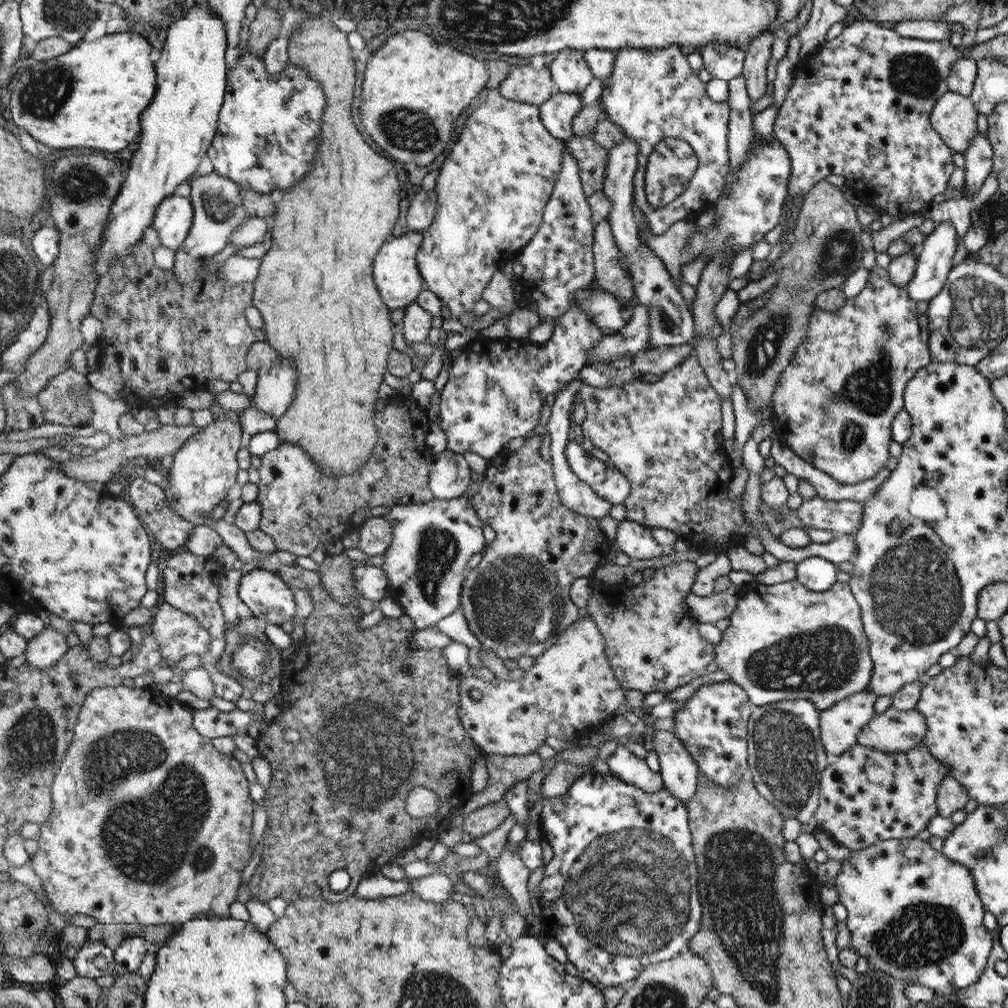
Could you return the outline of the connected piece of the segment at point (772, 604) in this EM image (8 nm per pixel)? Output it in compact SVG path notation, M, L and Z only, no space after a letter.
M736 546L728 549L726 554L730 559L732 570L746 571L753 576L754 580L750 583L751 586L748 586L747 595L743 597L744 606L740 606L740 610L736 610L736 618L732 618L732 622L729 621L729 626L721 632L722 638L715 646L715 662L718 664L720 670L727 672L730 681L743 687L754 703L754 707L771 705L774 702L780 702L782 700L808 699L810 702L815 703L822 712L832 705L836 705L837 702L853 696L853 694L860 693L867 688L872 676L874 676L874 660L871 658L870 653L870 639L867 637L867 633L863 627L862 608L859 606L859 601L855 598L847 583L840 584L840 582L836 582L830 590L824 592L808 590L808 587L804 587L796 579L790 580L789 582L780 582L780 584L772 586L772 582L756 581L757 576L767 570L764 560L760 555L750 553L744 546Z

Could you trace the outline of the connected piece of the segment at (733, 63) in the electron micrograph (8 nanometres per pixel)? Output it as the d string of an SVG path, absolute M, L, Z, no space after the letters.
M709 43L698 48L706 68L713 78L732 80L743 74L746 64L745 49L735 44Z

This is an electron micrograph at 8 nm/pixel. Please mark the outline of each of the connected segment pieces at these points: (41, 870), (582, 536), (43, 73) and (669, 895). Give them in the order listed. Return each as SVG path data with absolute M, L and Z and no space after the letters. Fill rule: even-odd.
M125 685L119 687L106 687L98 688L93 690L90 693L90 696L86 699L86 702L83 704L83 709L81 710L81 716L79 717L78 725L76 726L75 739L72 743L72 746L69 748L69 752L66 755L65 761L63 762L61 771L58 772L56 780L54 781L53 786L53 801L54 801L54 812L49 818L49 821L41 825L41 836L40 850L35 854L32 860L32 867L35 872L43 880L44 887L47 891L48 898L54 908L58 912L54 912L51 915L51 925L56 926L58 930L63 933L65 928L68 928L70 925L70 919L76 914L83 914L94 917L99 923L103 924L126 924L130 927L132 924L138 924L139 926L150 926L150 925L160 925L160 924L171 924L178 926L181 923L186 923L197 917L202 917L206 915L216 916L219 918L230 918L230 904L236 900L238 894L238 888L240 888L240 876L242 876L242 870L248 866L250 862L250 856L252 856L252 850L250 850L250 840L252 840L252 800L248 796L248 780L244 778L244 772L242 772L241 762L239 760L234 760L233 756L222 756L212 744L208 738L201 735L198 731L195 730L194 724L194 711L186 707L182 703L170 699L160 693L158 688L149 687L148 689L142 689L140 687L128 687Z
M532 435L516 452L489 459L486 478L470 502L482 522L495 530L496 538L488 543L482 560L464 582L463 615L480 641L479 652L489 650L503 662L521 656L540 656L555 644L563 630L580 619L579 608L569 595L572 583L578 578L591 578L592 572L605 564L604 558L610 552L610 542L600 530L598 520L574 513L560 502L552 468L538 454L540 446L542 438Z
M110 32L108 35L94 42L83 42L79 47L75 47L68 54L63 54L58 58L39 62L31 68L25 67L25 71L19 75L19 82L12 94L11 110L13 120L35 139L40 140L46 146L52 146L56 150L68 150L68 148L98 148L98 150L110 150L110 152L122 152L130 146L131 140L136 140L142 134L142 116L144 110L148 109L151 102L155 100L155 92L158 90L158 75L155 73L155 64L150 61L150 53L154 49L148 41L140 34L129 34L125 32L119 34Z
M587 772L564 794L544 798L540 816L542 837L554 851L539 886L542 926L547 938L556 938L564 947L581 978L600 990L626 986L647 966L690 949L702 926L698 869L687 807L670 790L663 786L658 792L644 792L614 773Z

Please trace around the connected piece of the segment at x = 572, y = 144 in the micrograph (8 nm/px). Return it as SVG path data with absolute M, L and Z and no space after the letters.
M572 135L566 140L567 150L576 159L584 194L592 196L603 188L603 176L607 170L608 150L595 144L592 136Z

